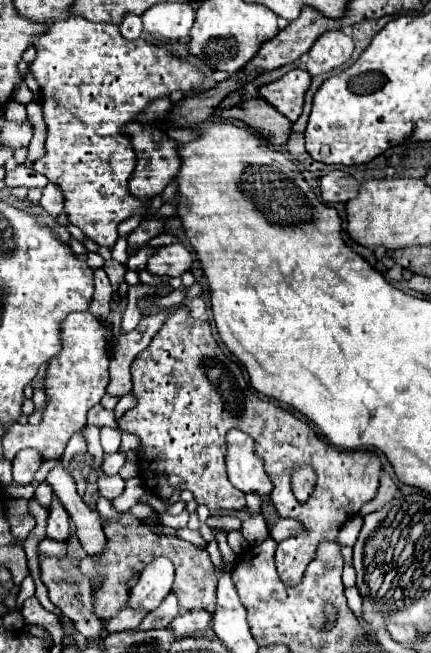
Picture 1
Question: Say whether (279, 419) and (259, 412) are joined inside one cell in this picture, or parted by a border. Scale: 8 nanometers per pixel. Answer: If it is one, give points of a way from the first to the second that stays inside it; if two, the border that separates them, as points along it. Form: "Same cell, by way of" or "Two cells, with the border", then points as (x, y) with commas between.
Same cell, by way of (272, 412)

